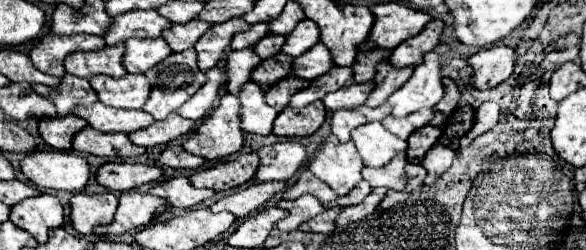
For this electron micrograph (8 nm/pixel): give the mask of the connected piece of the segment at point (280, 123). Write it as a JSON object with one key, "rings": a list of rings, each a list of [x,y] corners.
{"rings":[[[314,101],[302,109],[284,109],[274,121],[274,135],[314,135],[326,119],[326,107],[322,101]]]}

